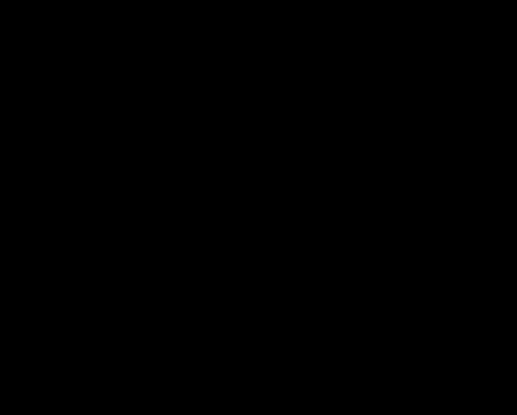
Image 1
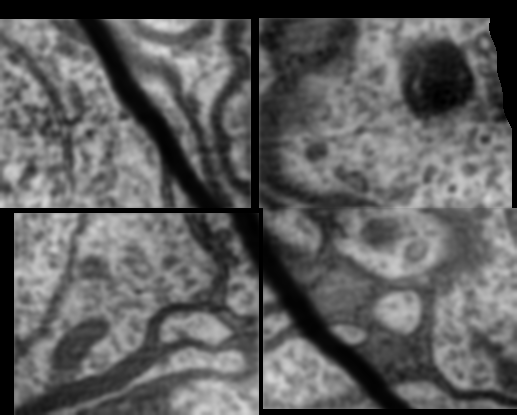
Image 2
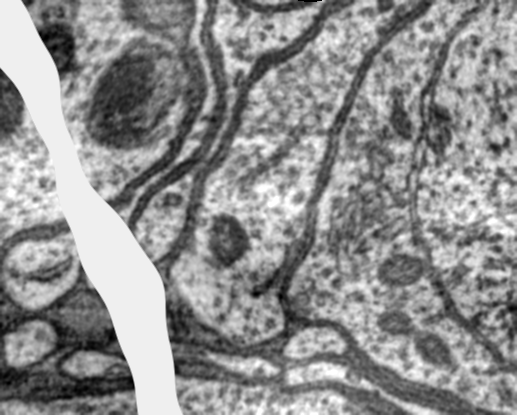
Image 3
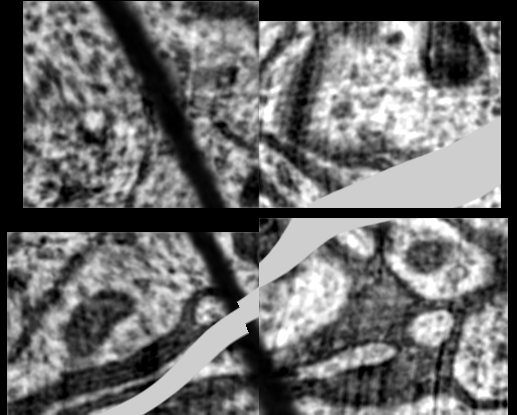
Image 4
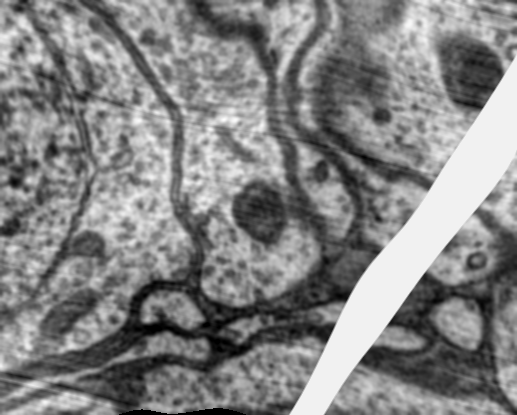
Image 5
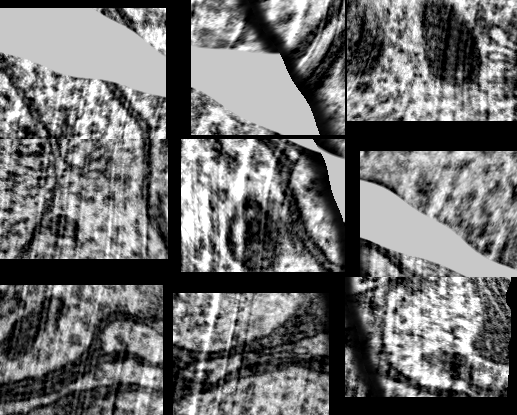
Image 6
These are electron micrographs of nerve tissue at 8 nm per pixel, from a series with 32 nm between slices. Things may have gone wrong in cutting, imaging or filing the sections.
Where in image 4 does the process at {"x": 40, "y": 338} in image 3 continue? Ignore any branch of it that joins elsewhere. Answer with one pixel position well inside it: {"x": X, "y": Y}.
{"x": 433, "y": 327}

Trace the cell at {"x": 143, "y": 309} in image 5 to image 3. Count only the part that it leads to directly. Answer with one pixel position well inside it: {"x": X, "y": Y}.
{"x": 325, "y": 341}

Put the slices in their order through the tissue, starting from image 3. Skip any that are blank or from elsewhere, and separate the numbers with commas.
3, 6, 5, 2, 4

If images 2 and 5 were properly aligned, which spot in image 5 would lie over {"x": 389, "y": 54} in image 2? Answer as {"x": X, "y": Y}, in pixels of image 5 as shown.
{"x": 432, "y": 44}

